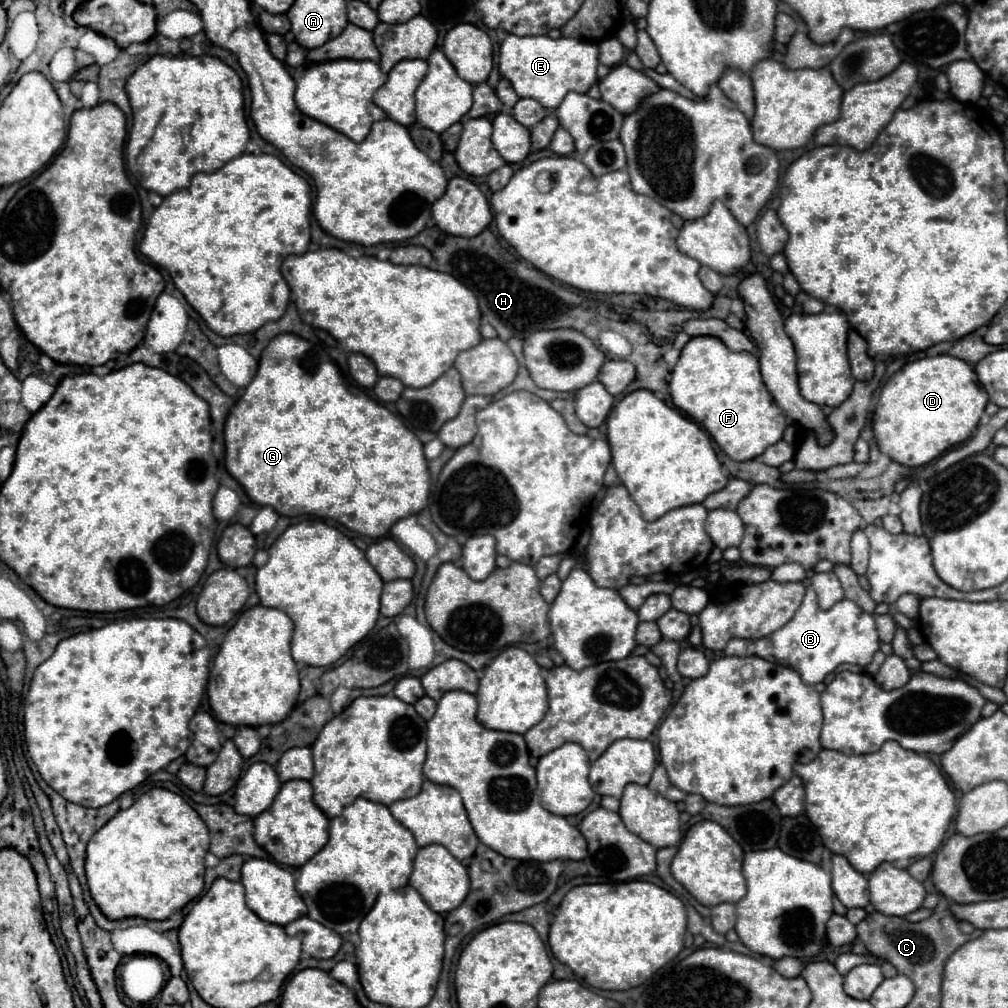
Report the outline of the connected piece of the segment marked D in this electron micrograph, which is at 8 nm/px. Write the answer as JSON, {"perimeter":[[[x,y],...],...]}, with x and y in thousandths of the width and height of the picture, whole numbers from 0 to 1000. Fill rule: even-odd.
{"perimeter":[[[929,352],[899,360],[873,386],[865,414],[867,434],[875,449],[899,463],[915,463],[942,443],[958,438],[980,400],[968,368],[944,352]]]}

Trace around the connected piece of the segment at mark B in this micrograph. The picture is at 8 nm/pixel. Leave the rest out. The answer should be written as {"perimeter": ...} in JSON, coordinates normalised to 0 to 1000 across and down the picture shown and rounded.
{"perimeter":[[[806,582],[800,584],[798,596],[792,602],[790,610],[784,618],[780,618],[776,624],[768,626],[766,630],[752,634],[752,636],[740,636],[740,634],[726,634],[718,648],[730,650],[730,652],[742,652],[750,650],[780,662],[786,662],[794,668],[796,676],[802,680],[815,678],[821,668],[825,668],[833,658],[843,658],[851,662],[859,662],[865,656],[865,650],[871,646],[871,626],[867,618],[867,610],[857,608],[849,598],[835,594],[825,604],[813,606],[810,598],[810,588]]]}

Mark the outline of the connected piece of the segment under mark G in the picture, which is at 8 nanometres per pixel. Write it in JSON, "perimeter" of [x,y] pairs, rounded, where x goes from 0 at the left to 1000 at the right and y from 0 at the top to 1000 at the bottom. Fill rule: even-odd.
{"perimeter":[[[280,330],[280,332],[272,334],[266,340],[266,344],[260,348],[258,364],[256,364],[256,370],[254,370],[252,378],[242,386],[240,394],[230,404],[230,408],[224,416],[224,428],[222,428],[224,465],[234,477],[238,477],[242,481],[246,493],[254,501],[268,501],[272,507],[276,507],[278,511],[284,513],[307,511],[315,515],[329,515],[343,521],[345,525],[349,525],[357,531],[365,531],[365,533],[371,533],[371,535],[383,533],[387,523],[395,515],[401,515],[405,511],[413,511],[425,499],[427,469],[423,473],[423,453],[421,453],[421,447],[419,447],[419,439],[415,438],[415,434],[411,429],[401,422],[397,414],[389,410],[387,406],[383,406],[382,402],[371,398],[369,394],[365,394],[359,388],[345,386],[339,372],[337,372],[337,368],[335,368],[335,364],[323,352],[325,350],[317,342],[312,342],[312,340],[300,336],[292,330]]]}

